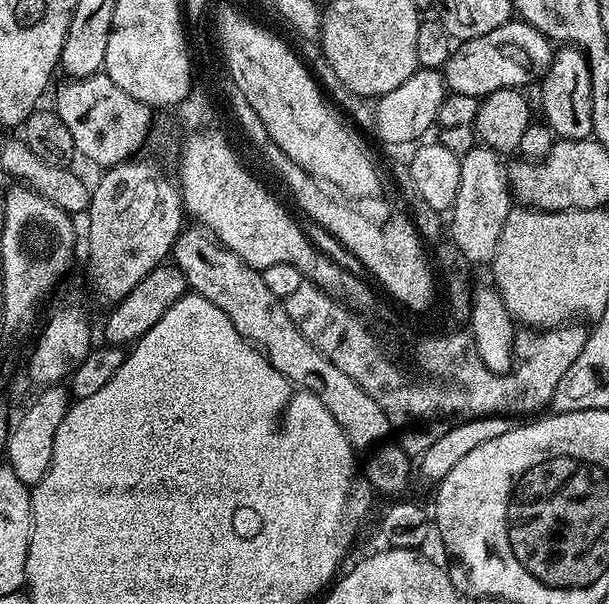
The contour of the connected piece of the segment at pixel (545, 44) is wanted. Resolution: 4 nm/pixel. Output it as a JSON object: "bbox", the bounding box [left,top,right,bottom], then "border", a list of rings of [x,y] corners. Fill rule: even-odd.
{"bbox":[441,18,553,97],"border":[[[513,18],[481,38],[464,40],[452,51],[449,62],[441,70],[443,82],[448,92],[484,97],[493,94],[493,90],[518,88],[520,90],[536,78],[546,76],[553,55],[552,41],[541,34],[532,24]]]}

